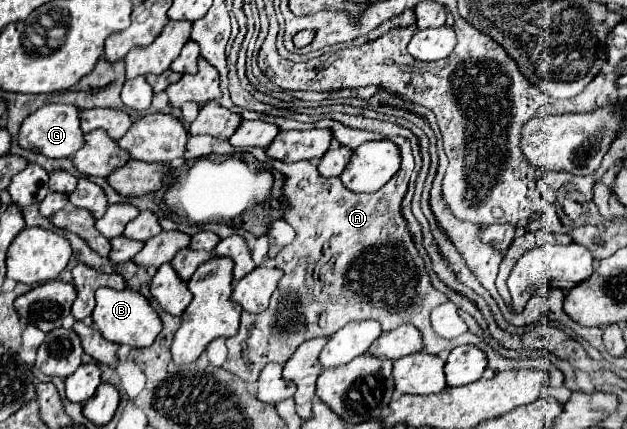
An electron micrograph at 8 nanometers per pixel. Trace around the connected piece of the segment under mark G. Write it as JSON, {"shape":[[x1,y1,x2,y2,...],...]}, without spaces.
{"shape":[[48,104,32,112,22,122,18,142,22,148,32,148,48,158,74,156,84,146,84,132,80,132,80,110,76,106,66,106,66,104]]}

